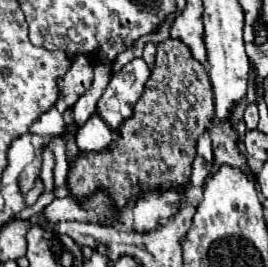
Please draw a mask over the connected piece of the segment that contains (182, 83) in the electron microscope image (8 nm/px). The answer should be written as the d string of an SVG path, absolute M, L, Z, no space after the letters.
M168 38L156 44L156 62L154 70L144 86L144 92L134 106L134 116L128 118L120 128L120 138L114 142L112 152L108 154L84 154L78 158L68 172L68 188L74 196L84 198L98 188L110 190L114 206L122 210L130 200L136 198L138 186L142 188L168 188L168 186L184 186L190 176L190 164L196 156L196 140L208 126L212 124L214 110L214 94L210 86L210 78L206 68L192 56L190 48L178 40Z

